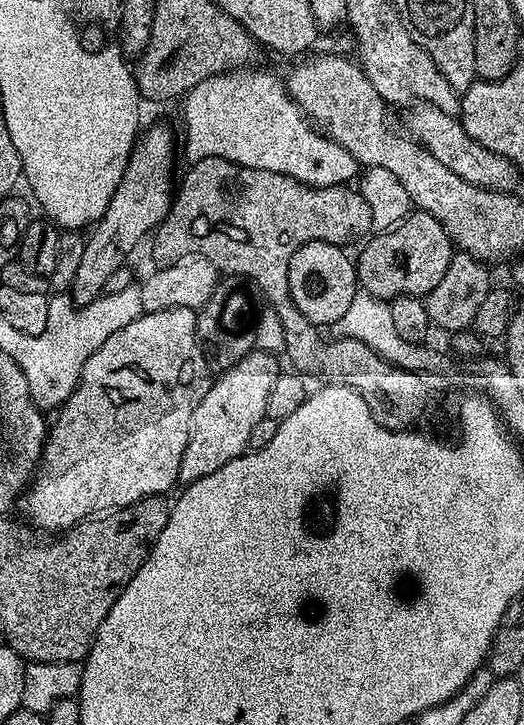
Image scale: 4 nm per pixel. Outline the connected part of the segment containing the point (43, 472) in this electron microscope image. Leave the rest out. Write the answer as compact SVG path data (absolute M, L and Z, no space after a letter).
M162 308L158 312L144 312L134 322L130 322L130 326L122 326L122 330L110 334L110 338L106 338L106 342L102 342L102 346L98 346L98 350L94 350L94 354L90 354L90 358L84 363L80 380L72 391L72 396L55 413L56 421L53 424L51 421L50 427L47 429L44 453L40 455L39 465L28 487L25 488L23 496L18 501L18 508L24 511L25 518L29 520L27 523L33 529L41 528L41 530L36 530L44 534L63 534L81 520L99 516L105 512L113 512L115 508L125 508L147 496L168 494L172 483L174 485L177 483L182 462L182 450L186 450L192 415L194 410L198 410L202 398L206 398L206 390L210 383L210 375L208 376L210 365L204 359L201 341L196 339L196 317L197 313L191 308Z

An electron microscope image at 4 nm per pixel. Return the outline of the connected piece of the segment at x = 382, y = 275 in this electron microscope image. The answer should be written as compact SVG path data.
M419 210L410 211L402 221L395 227L389 228L388 231L381 231L379 234L373 235L364 246L360 257L357 255L354 260L359 287L378 300L389 302L398 296L421 298L427 296L430 290L434 290L434 286L438 286L438 282L442 282L442 274L446 274L454 255L454 245L446 234L442 222L438 222L438 218Z

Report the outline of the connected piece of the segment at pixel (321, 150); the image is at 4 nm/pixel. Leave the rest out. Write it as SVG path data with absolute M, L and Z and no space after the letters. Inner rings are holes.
M233 70L227 74L211 76L209 80L198 82L198 86L194 86L183 97L184 152L189 156L189 161L217 156L244 168L274 170L274 174L289 176L312 188L347 185L355 181L358 165L354 157L309 123L299 106L288 96L288 89L283 83L262 72L248 71L252 70Z

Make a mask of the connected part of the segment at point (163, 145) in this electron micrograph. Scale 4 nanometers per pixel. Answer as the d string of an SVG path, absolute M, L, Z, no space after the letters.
M156 124L153 128L146 128L143 129L139 139L135 141L134 147L128 155L128 164L125 166L123 174L119 176L120 181L114 190L114 198L110 198L110 206L106 206L106 214L102 214L102 218L91 225L90 231L87 233L82 250L82 262L78 262L78 271L74 273L74 282L70 289L70 299L73 305L84 305L98 299L101 296L106 278L114 270L118 270L119 267L126 264L124 252L130 251L144 235L147 237L155 230L167 218L168 212L172 208L174 199L172 132L164 124Z

